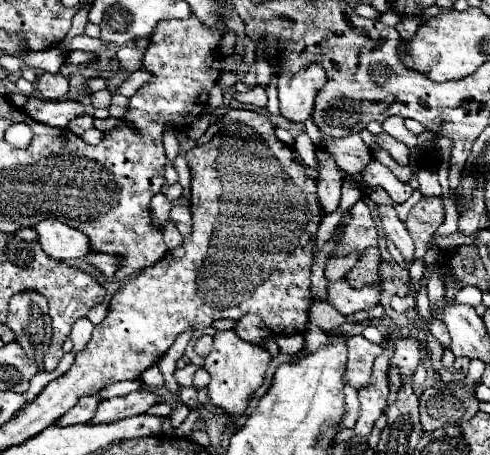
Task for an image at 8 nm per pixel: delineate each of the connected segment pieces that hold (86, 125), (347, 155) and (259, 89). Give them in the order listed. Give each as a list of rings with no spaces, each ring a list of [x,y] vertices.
[[[83,114],[83,116],[77,116],[75,120],[71,120],[69,122],[69,130],[73,132],[73,134],[77,134],[77,136],[81,136],[85,130],[89,130],[89,128],[93,128],[93,116],[89,116],[89,114]]]
[[[349,134],[337,140],[323,138],[321,148],[325,148],[325,152],[329,152],[337,166],[347,174],[359,174],[371,160],[371,150],[359,134]]]
[[[253,86],[247,94],[235,94],[235,98],[243,104],[253,104],[253,106],[265,106],[267,104],[267,90],[265,86]]]

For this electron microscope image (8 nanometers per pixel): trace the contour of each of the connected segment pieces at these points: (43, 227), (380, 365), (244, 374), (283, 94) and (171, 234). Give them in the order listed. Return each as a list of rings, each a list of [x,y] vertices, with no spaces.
[[[41,220],[33,228],[39,234],[39,244],[43,252],[55,260],[77,260],[89,252],[87,236],[59,220]]]
[[[389,346],[381,356],[375,360],[373,370],[373,384],[359,390],[359,402],[361,402],[361,416],[359,416],[353,430],[357,436],[368,435],[373,430],[375,420],[383,414],[385,402],[389,396],[389,382],[385,372],[389,370],[389,358],[393,356],[393,348]]]
[[[225,330],[225,332],[217,332],[215,334],[213,352],[205,358],[205,366],[203,368],[211,374],[211,382],[207,386],[211,404],[223,408],[227,412],[227,416],[229,416],[227,432],[235,430],[237,428],[237,420],[241,416],[245,416],[251,396],[263,384],[263,376],[265,376],[269,360],[271,360],[269,352],[261,350],[255,344],[249,344],[249,342],[241,340],[233,330]]]
[[[311,64],[289,76],[279,76],[279,108],[281,114],[291,122],[305,122],[313,114],[313,100],[325,86],[325,68]]]
[[[165,222],[165,224],[161,226],[161,232],[163,232],[163,236],[165,236],[165,244],[167,244],[169,250],[175,250],[175,248],[179,248],[179,246],[183,244],[183,236],[179,234],[179,230],[175,228],[173,222]]]

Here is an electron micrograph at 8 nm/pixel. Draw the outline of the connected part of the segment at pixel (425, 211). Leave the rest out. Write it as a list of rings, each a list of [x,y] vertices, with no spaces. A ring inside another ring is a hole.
[[[421,198],[409,212],[409,218],[405,222],[409,234],[415,240],[417,252],[415,258],[421,260],[427,252],[427,242],[431,240],[433,232],[437,230],[437,226],[443,222],[445,214],[443,214],[443,202],[441,198]]]

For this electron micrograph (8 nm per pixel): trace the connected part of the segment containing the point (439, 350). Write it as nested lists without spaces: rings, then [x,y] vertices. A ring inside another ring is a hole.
[[[427,334],[425,340],[427,340],[427,352],[429,352],[431,366],[433,366],[435,372],[439,372],[443,368],[443,362],[441,362],[441,358],[443,358],[443,346],[431,334]]]

